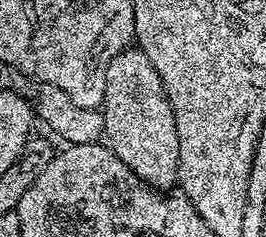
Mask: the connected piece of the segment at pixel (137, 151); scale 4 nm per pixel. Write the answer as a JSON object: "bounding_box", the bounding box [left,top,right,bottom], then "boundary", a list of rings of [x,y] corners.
{"bounding_box":[102,47,180,190],"boundary":[[[139,47],[122,50],[110,63],[102,112],[104,137],[114,155],[153,189],[171,190],[180,175],[178,127],[162,79]]]}

